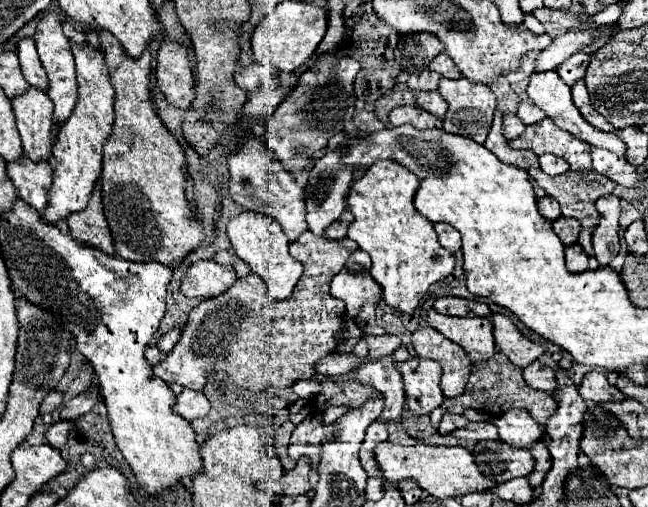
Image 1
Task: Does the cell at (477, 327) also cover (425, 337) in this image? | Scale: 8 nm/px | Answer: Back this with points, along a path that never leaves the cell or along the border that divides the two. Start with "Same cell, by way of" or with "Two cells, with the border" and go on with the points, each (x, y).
Two cells, with the border (427, 325), (441, 332), (452, 342), (462, 346), (473, 363)

